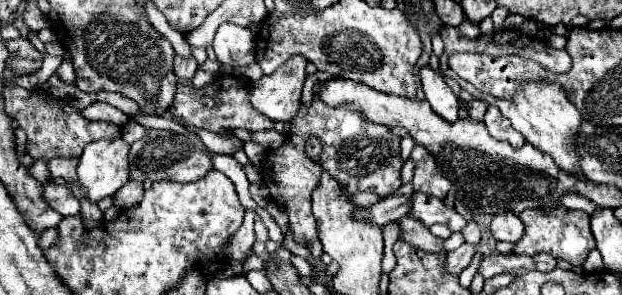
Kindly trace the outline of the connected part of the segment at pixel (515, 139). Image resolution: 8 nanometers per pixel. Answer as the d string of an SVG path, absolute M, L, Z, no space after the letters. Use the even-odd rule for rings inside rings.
M497 107L487 109L487 113L483 117L483 123L487 125L491 137L495 137L499 141L507 141L513 147L523 147L525 145L525 137L511 127L511 123L501 115L501 111Z

